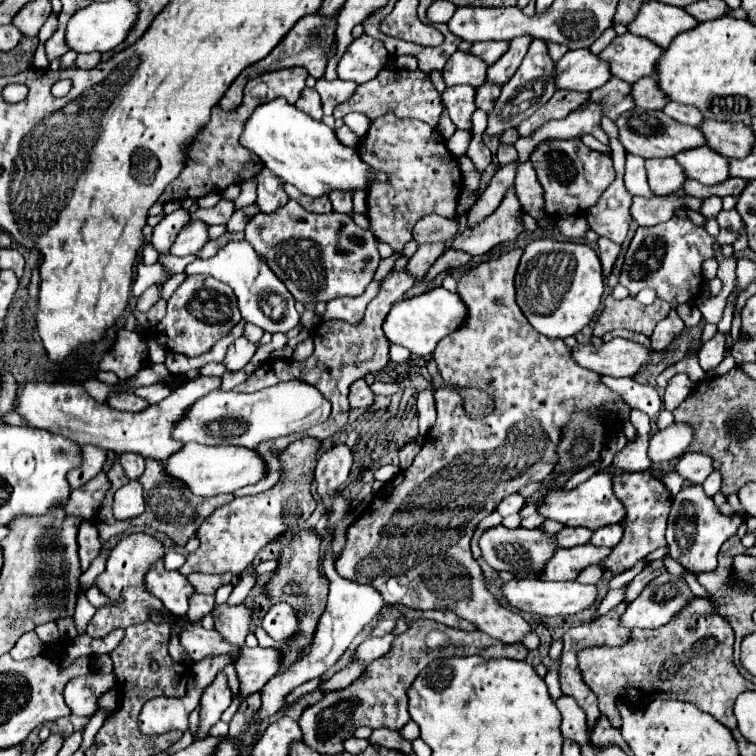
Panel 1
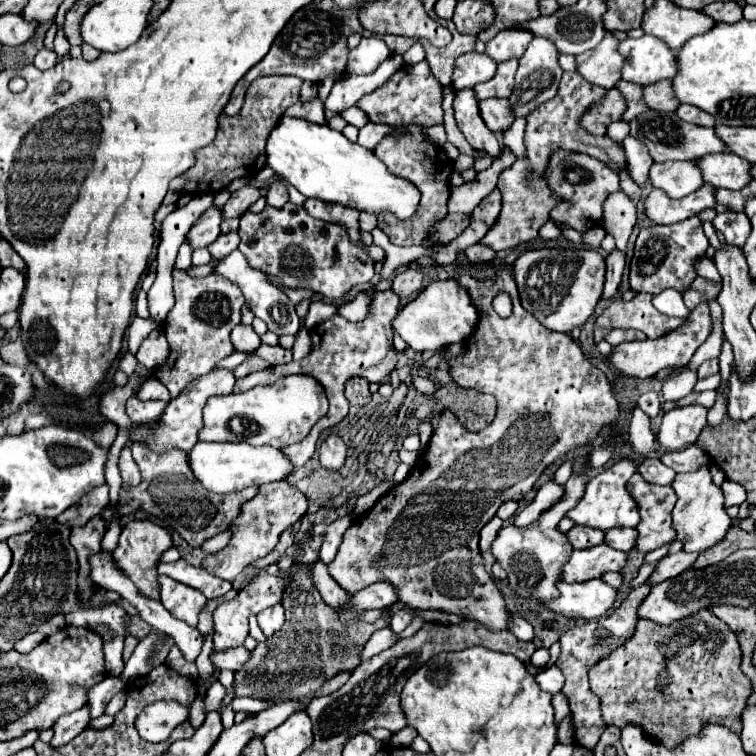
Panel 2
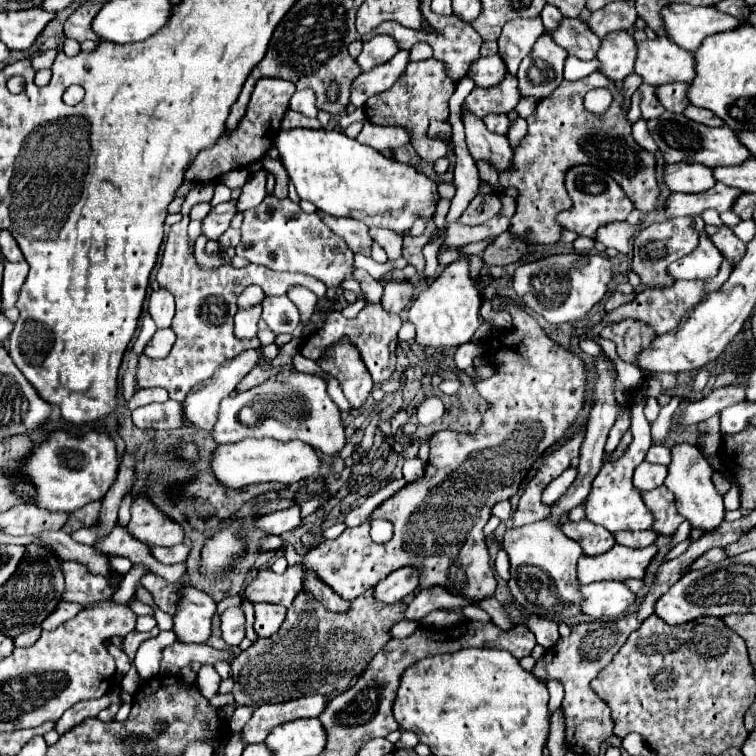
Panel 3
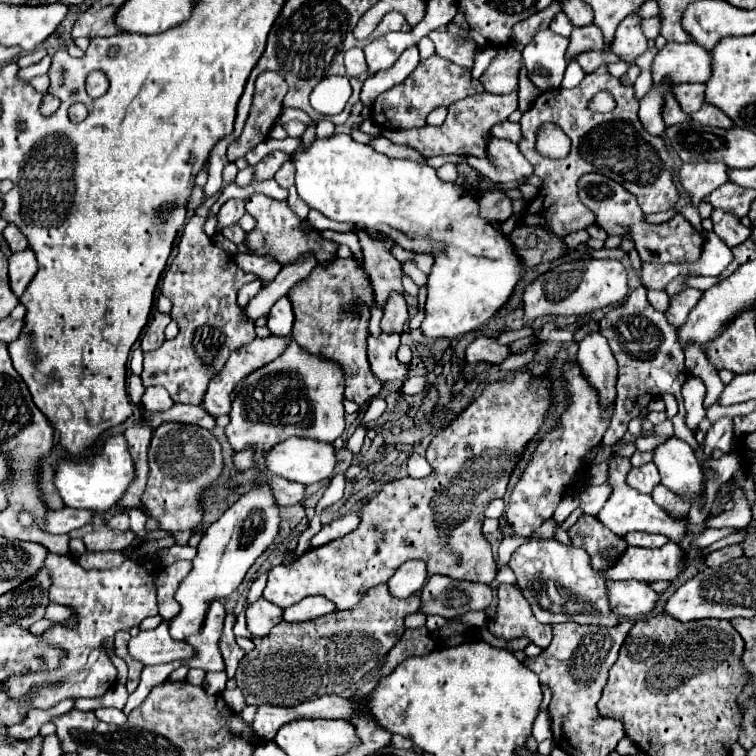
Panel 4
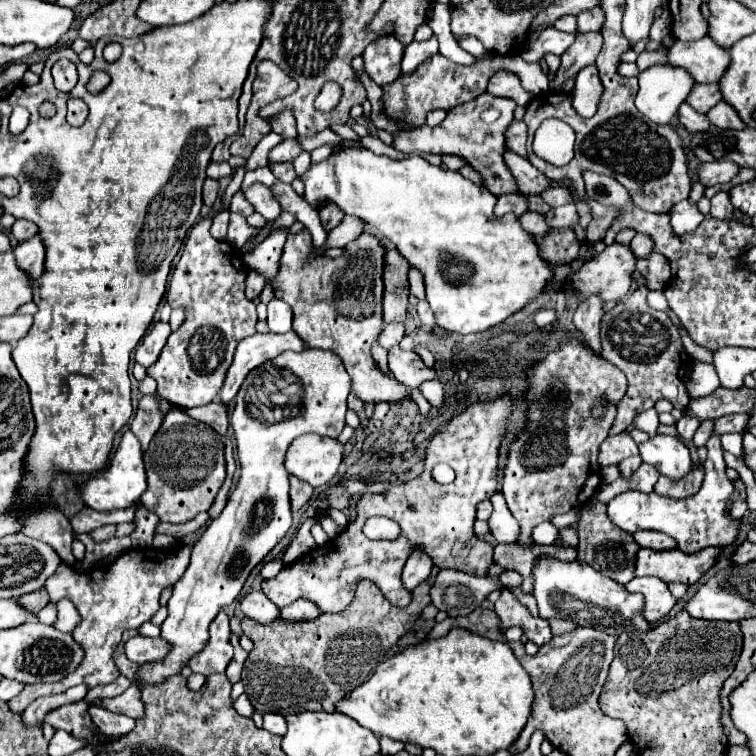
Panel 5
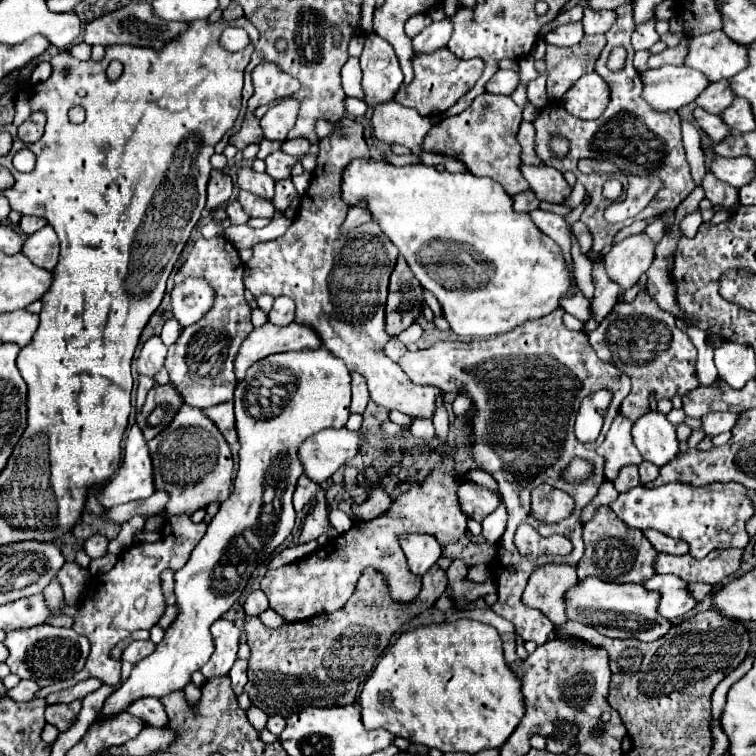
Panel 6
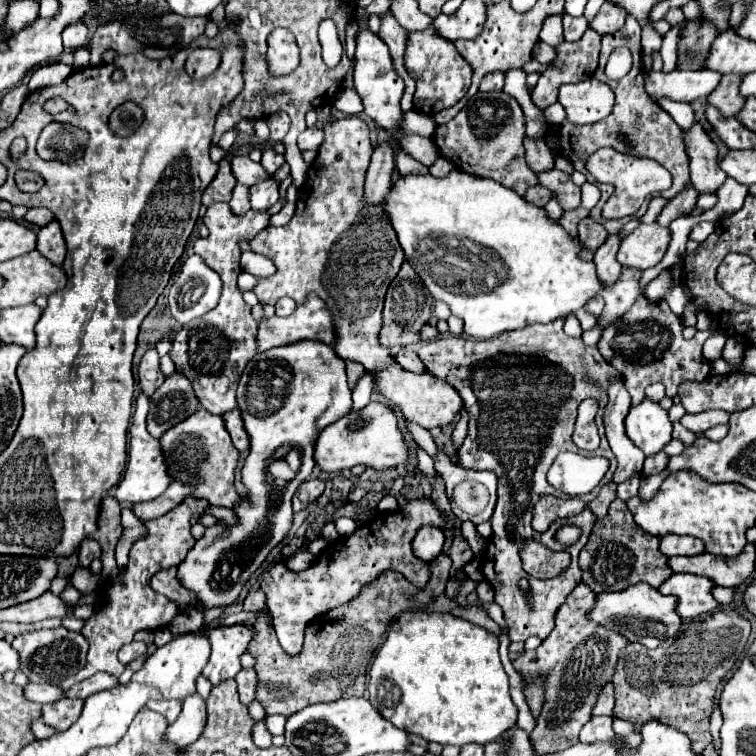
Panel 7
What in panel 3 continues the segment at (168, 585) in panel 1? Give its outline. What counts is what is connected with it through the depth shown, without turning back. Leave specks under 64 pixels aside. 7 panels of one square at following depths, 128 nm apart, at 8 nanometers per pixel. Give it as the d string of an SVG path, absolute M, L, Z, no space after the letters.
M196 588L184 590L184 604L174 616L174 634L178 640L206 644L212 630L212 616L216 614L216 602Z

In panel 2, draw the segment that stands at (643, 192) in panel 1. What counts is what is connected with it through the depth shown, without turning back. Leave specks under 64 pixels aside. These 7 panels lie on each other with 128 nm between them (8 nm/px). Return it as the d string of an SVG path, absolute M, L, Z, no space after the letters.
M628 136L624 142L624 150L626 150L626 156L628 156L628 164L630 164L630 176L632 180L642 188L646 178L648 178L648 170L652 166L652 156L646 148L646 144L642 144L638 138L634 136Z

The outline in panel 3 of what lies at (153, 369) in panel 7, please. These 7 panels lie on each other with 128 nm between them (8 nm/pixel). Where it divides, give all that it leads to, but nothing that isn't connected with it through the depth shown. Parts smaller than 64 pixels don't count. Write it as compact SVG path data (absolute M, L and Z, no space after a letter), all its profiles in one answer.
M158 290L148 298L148 312L158 328L168 328L174 318L174 300L170 292Z

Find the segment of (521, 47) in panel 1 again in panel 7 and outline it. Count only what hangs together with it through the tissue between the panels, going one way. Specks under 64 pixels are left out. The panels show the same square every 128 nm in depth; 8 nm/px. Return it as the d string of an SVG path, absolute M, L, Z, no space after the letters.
M506 92L472 96L452 122L438 126L434 132L434 144L440 150L440 156L448 158L458 170L496 180L520 196L524 196L530 186L538 184L538 176L526 164L522 140L524 114L520 104Z

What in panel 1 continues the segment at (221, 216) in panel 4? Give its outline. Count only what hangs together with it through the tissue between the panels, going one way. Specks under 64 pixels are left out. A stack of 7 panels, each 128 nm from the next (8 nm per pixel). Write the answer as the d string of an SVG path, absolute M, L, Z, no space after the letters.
M202 220L188 222L180 230L180 234L178 234L178 238L176 238L170 254L174 254L174 256L188 256L188 254L200 252L204 248L204 244L210 240L208 238L208 228L210 226L206 222L202 222Z

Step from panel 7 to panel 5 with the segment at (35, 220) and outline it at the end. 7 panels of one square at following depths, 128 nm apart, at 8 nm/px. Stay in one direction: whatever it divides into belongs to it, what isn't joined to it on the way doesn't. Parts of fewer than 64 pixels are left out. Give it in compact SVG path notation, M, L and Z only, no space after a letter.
M16 220L14 226L12 226L12 234L16 236L16 240L28 240L32 236L38 234L38 226L34 222L28 222L28 220Z

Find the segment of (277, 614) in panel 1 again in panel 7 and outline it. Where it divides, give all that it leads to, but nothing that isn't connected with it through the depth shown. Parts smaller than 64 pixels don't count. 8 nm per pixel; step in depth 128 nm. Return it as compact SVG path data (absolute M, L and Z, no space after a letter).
M252 588L252 590L248 592L242 608L244 608L244 612L260 612L260 610L264 610L264 606L266 606L266 596L264 596L264 592Z

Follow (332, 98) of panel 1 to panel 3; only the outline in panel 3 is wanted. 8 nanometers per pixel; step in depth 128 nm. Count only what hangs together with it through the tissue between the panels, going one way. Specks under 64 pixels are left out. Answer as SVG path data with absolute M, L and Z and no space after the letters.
M398 50L398 54L392 60L380 64L380 68L372 68L370 72L360 74L356 84L352 84L350 102L356 108L362 108L364 102L370 96L376 96L376 94L382 94L382 92L390 90L394 86L394 82L406 70L408 62L410 62L410 52L408 50Z

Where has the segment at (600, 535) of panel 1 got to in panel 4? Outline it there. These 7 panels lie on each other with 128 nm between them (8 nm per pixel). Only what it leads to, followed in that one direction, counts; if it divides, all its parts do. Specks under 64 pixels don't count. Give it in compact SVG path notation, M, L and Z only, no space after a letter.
M630 532L624 536L624 540L630 546L644 546L644 548L660 548L668 542L666 536L660 534L648 534L648 532Z

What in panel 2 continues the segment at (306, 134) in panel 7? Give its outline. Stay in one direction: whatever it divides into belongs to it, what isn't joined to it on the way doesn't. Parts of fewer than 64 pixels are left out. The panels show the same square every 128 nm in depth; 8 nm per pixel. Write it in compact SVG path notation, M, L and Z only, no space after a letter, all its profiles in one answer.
M252 184L232 192L230 200L224 204L224 218L240 218L256 200L260 198L260 190Z

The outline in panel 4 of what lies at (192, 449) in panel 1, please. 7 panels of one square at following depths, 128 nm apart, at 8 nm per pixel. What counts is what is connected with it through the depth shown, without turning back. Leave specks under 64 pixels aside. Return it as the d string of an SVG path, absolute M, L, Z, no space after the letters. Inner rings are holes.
M290 438L276 444L266 456L272 474L284 476L300 484L316 484L330 480L336 468L336 452L332 444L312 438ZM248 448L246 452L236 452L236 454L234 454L234 466L236 466L238 470L248 470L248 468L254 468L252 448Z

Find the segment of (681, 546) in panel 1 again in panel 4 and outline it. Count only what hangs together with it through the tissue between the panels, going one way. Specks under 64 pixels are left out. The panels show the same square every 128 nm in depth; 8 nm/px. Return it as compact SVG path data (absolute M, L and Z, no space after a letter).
M678 438L658 444L652 460L660 472L662 484L672 492L694 502L702 494L702 470L694 450Z

